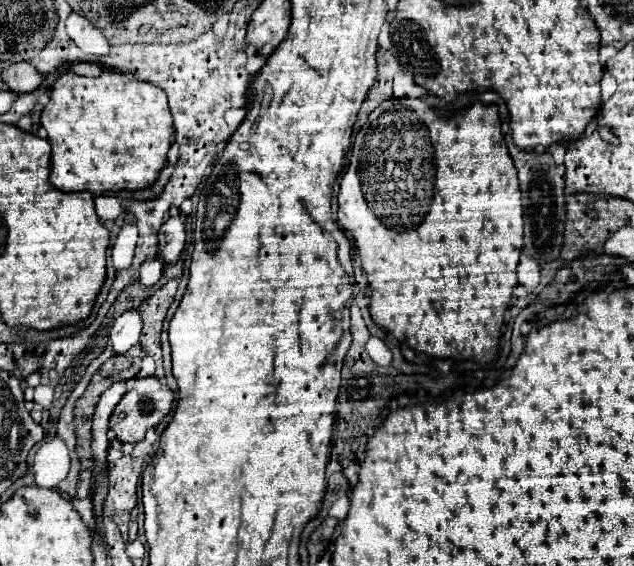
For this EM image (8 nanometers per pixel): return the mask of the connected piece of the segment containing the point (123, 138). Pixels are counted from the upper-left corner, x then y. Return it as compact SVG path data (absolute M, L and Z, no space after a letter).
M103 68L101 76L97 76L97 78L85 78L85 76L75 74L73 70L61 72L57 76L57 80L53 82L51 90L49 90L49 102L41 112L41 126L47 130L49 144L51 144L51 176L49 176L51 184L55 188L63 190L63 192L87 190L95 196L103 194L107 190L139 190L139 188L145 188L145 186L153 184L159 176L159 170L167 162L167 150L173 142L173 118L171 118L171 112L169 112L169 106L167 106L167 94L161 88L153 86L153 84L147 84L147 82L141 82L141 80L135 80L135 78L127 78L123 72L107 70L107 68Z

